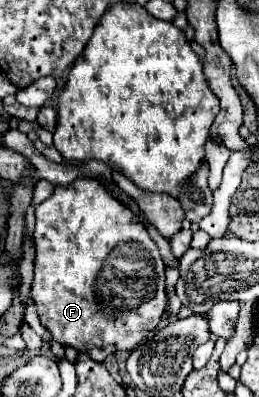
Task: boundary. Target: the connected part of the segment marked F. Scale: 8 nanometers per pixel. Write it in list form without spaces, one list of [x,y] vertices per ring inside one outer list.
[[[78,178],[68,186],[56,186],[52,196],[36,208],[36,262],[32,300],[36,312],[52,338],[62,346],[72,346],[88,354],[92,360],[102,362],[118,350],[134,350],[144,344],[150,332],[160,324],[166,294],[164,294],[164,260],[158,246],[148,236],[146,226],[138,216],[120,204],[100,182]]]

